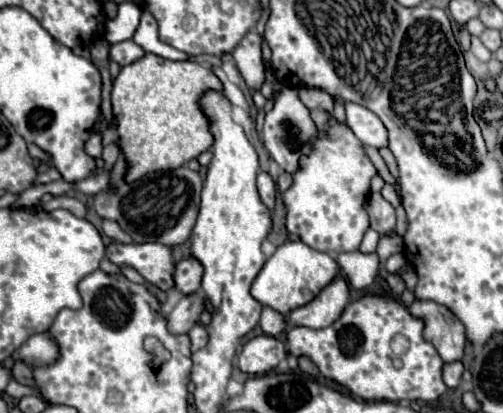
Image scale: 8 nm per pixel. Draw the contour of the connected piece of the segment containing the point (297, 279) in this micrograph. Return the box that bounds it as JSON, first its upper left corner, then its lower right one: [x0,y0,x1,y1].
[250,241,340,315]

